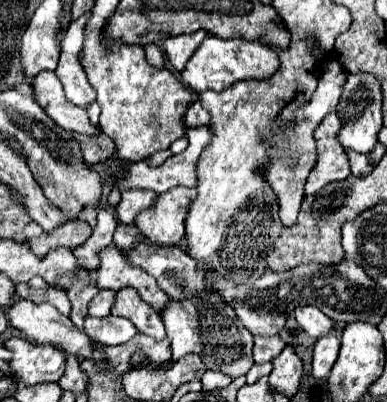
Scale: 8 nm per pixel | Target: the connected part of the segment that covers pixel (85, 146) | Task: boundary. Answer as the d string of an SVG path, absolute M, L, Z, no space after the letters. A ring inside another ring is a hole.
M71 133L71 137L75 141L79 141L81 145L81 153L83 153L83 161L87 165L97 165L105 159L109 159L113 155L113 141L105 135L105 133L97 133L97 135L81 135L81 133Z

